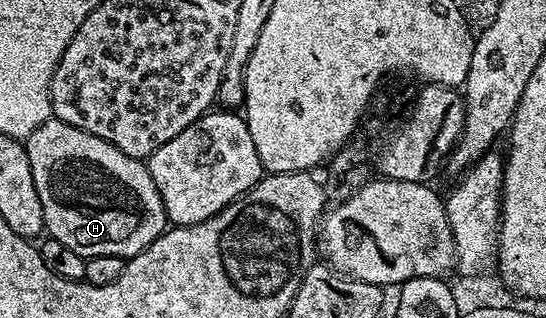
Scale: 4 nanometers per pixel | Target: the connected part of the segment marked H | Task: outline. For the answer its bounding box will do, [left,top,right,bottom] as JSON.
[24,119,168,259]

